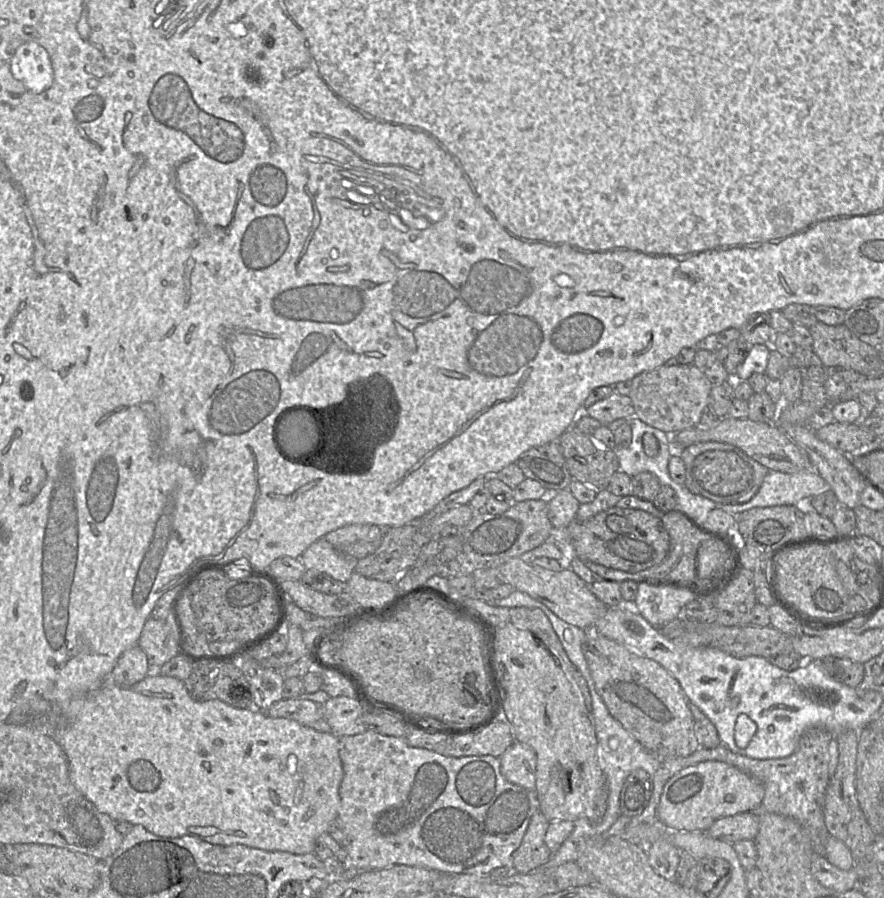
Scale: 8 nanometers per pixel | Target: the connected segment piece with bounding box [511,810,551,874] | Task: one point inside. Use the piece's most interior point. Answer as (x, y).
(533, 852)

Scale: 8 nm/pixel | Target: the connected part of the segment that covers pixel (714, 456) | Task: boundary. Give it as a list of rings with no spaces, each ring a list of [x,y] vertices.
[[[709,450],[698,455],[692,471],[696,482],[705,490],[706,498],[721,504],[743,504],[751,500],[761,484],[755,483],[755,472],[746,463],[746,458],[742,451]]]

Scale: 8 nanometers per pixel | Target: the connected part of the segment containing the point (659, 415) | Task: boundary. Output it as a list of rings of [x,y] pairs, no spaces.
[[[662,365],[635,376],[631,381],[629,396],[634,416],[669,435],[698,425],[704,408],[709,405],[709,394],[714,386],[705,376],[704,370],[694,365]]]

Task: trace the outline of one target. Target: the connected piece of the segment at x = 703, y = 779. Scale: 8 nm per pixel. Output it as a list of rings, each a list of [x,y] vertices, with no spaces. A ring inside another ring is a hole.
[[[705,761],[673,775],[664,785],[657,808],[657,819],[676,831],[706,832],[718,819],[758,811],[764,787],[750,775],[720,761]]]

